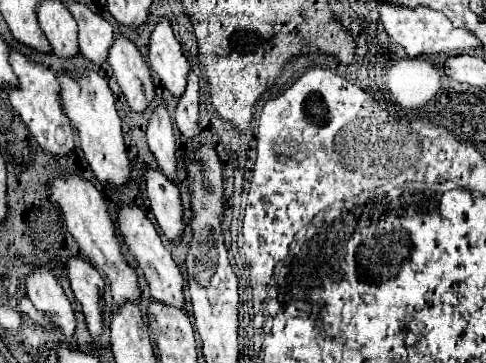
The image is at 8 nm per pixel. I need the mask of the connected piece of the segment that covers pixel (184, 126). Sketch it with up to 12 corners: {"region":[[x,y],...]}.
{"region":[[190,73],[174,121],[186,139],[202,131],[198,119],[198,77]]}

